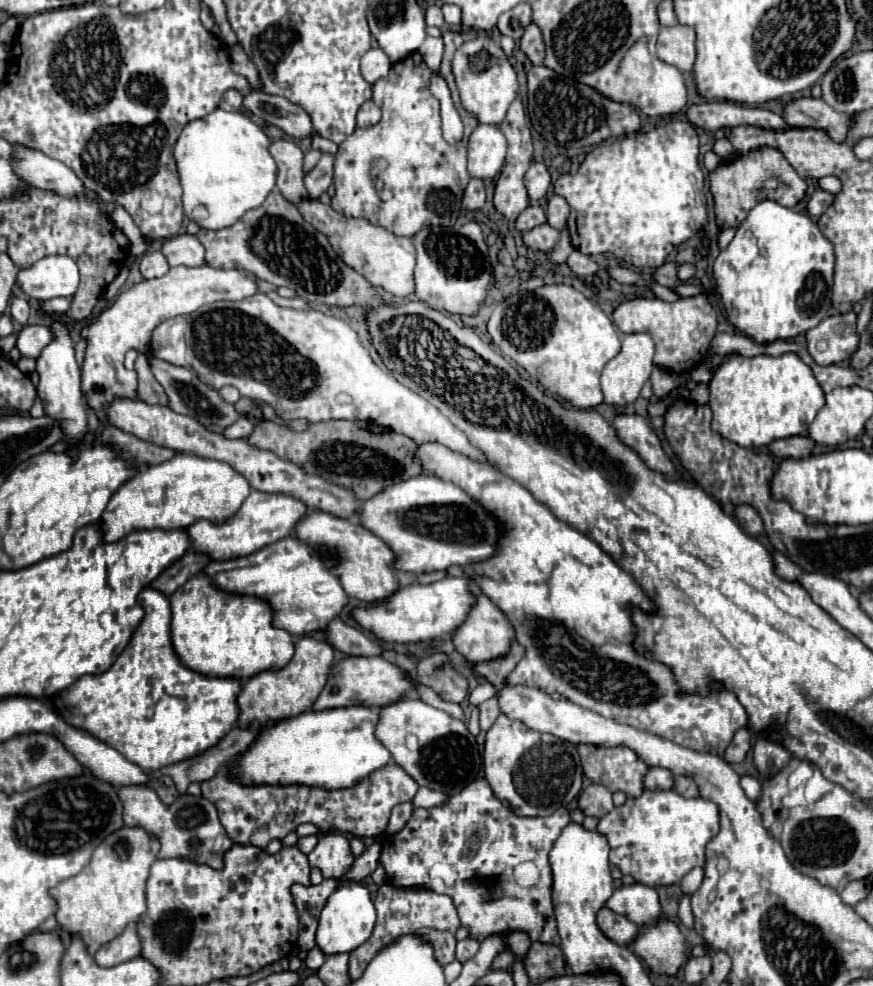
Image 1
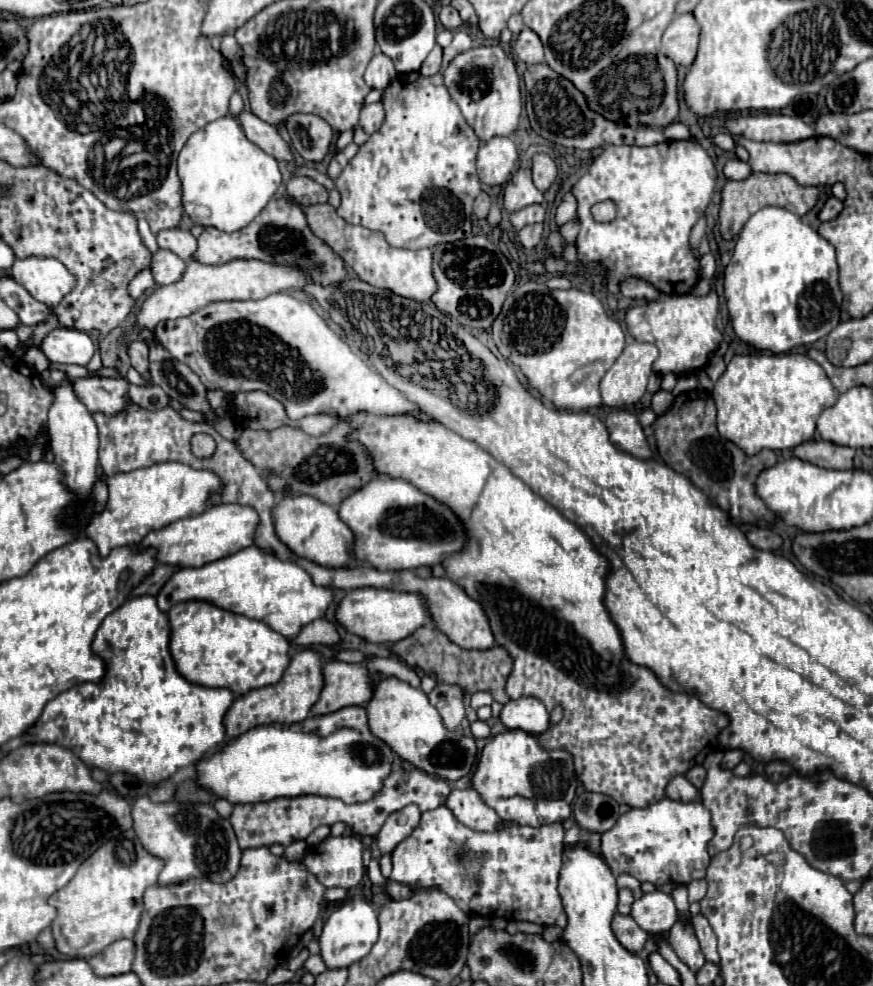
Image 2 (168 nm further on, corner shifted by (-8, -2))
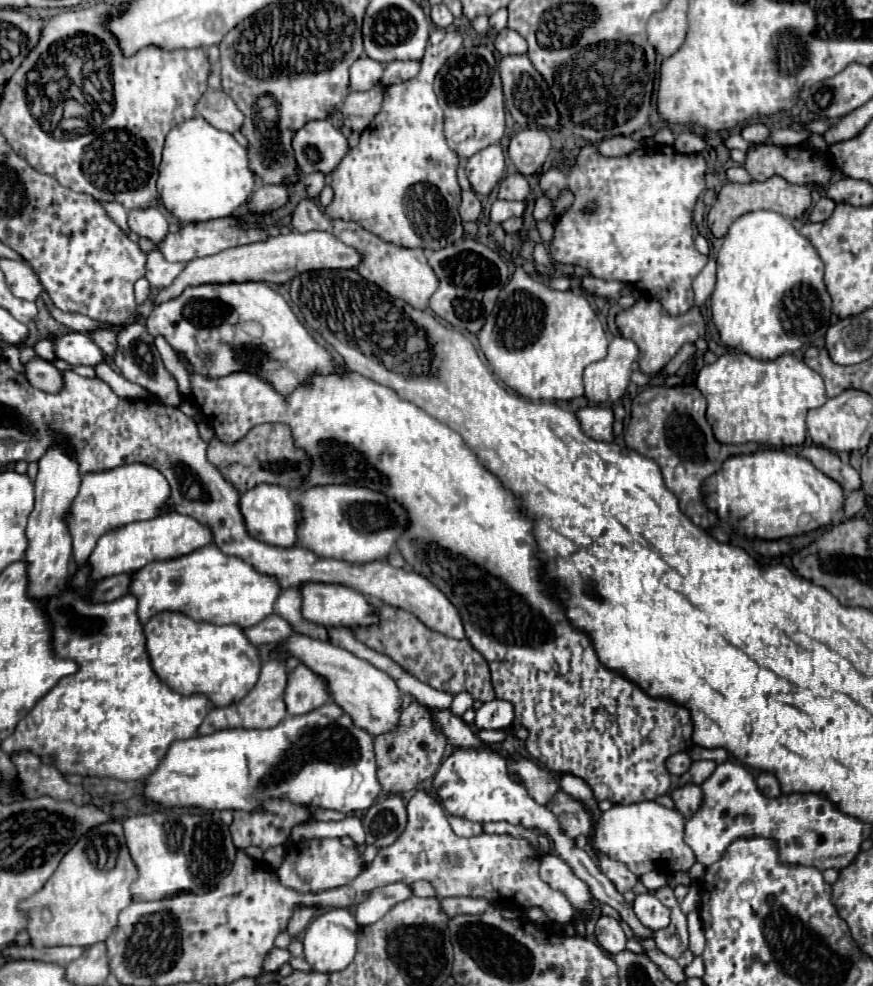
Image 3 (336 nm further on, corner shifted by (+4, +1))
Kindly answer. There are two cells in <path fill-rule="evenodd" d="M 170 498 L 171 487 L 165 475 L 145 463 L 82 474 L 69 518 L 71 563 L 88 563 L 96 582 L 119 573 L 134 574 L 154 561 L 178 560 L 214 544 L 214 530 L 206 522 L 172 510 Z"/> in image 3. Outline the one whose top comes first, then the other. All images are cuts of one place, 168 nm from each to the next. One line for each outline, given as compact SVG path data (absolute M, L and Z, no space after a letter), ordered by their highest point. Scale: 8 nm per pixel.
M127 463L108 471L82 474L77 497L71 504L69 526L72 539L73 565L86 564L103 535L123 525L147 521L172 511L171 487L155 466L145 463Z
M172 510L151 520L123 525L122 528L103 535L87 563L91 566L91 577L94 577L96 582L119 573L134 574L145 565L154 564L154 561L178 560L179 557L198 552L198 549L212 544L214 530L211 530L206 522L197 521L189 515Z

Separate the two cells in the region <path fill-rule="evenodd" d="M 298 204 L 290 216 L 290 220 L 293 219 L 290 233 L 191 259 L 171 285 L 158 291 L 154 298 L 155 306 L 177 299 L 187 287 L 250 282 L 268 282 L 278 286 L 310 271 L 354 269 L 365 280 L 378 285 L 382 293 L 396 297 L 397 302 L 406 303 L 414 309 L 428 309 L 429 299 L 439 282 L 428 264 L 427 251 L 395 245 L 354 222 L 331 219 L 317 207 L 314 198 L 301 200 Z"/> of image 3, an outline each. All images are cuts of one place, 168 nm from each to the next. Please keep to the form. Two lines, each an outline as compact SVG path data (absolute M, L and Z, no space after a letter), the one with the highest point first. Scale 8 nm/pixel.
M314 198L301 200L297 207L293 210L290 220L291 229L298 233L308 233L308 231L326 231L332 233L339 241L342 241L348 247L354 247L359 252L360 261L355 266L361 277L370 281L374 285L378 285L382 289L382 293L389 293L392 297L396 297L397 302L406 303L414 309L428 309L429 299L437 290L439 282L433 269L427 261L427 251L421 248L403 247L395 245L383 239L376 237L363 227L356 225L351 221L343 221L342 219L331 219L322 213L317 207Z
M291 229L286 235L277 234L265 241L235 246L219 251L215 255L191 259L171 285L158 291L154 302L155 306L167 303L177 299L187 287L201 285L268 282L278 286L290 283L297 275L310 271L354 269L359 261L359 252L339 241L332 233L326 231L298 233Z

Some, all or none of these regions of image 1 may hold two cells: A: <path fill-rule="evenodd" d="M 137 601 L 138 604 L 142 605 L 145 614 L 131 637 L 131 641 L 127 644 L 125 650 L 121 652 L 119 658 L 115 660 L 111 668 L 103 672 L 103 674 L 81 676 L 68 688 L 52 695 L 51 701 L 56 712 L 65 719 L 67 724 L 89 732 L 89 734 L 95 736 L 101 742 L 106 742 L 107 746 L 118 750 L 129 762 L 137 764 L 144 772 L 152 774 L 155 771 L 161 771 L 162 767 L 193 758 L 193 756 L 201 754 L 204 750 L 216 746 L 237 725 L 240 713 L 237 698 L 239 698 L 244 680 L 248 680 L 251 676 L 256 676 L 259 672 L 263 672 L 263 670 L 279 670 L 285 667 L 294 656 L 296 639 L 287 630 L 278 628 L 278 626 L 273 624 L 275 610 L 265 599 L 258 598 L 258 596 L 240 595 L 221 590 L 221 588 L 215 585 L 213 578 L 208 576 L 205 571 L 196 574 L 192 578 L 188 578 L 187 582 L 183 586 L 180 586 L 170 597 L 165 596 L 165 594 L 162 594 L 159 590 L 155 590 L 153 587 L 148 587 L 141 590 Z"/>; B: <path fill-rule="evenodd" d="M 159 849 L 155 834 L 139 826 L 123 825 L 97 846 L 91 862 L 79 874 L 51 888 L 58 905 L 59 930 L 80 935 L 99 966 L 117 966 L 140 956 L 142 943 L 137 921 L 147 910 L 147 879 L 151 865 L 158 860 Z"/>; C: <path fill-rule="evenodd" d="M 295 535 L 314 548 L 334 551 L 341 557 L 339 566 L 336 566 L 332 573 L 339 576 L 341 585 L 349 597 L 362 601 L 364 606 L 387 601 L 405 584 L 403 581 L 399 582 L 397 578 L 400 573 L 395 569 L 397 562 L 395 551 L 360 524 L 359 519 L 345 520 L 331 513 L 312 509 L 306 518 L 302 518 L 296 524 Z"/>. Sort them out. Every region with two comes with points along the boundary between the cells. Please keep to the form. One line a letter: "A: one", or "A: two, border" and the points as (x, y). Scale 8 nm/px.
A: two, border (168, 597), (170, 640), (180, 661), (200, 673), (232, 675), (243, 681)
B: two, border (136, 922), (131, 921), (121, 933), (104, 944), (94, 955)
C: one

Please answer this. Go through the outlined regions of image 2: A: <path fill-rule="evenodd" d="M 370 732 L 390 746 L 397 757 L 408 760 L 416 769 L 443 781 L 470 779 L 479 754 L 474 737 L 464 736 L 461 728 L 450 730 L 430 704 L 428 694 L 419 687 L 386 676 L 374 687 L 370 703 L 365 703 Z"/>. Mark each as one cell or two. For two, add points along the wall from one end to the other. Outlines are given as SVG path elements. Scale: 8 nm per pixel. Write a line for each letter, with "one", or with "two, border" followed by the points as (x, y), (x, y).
A: one

